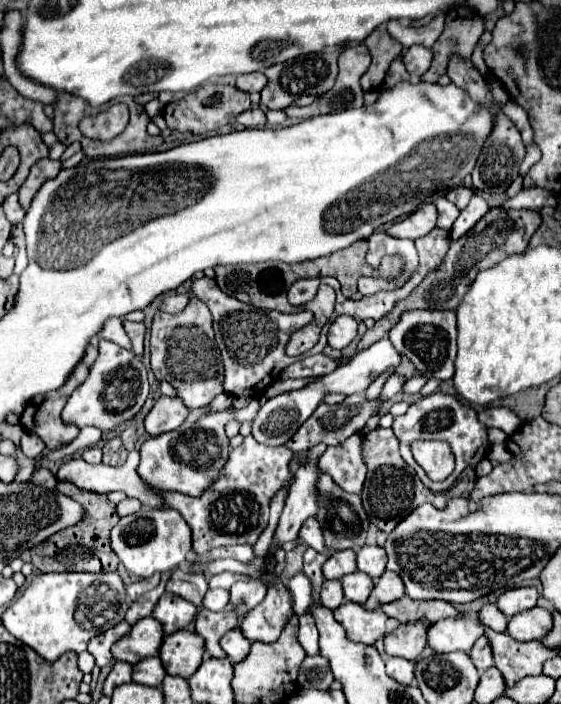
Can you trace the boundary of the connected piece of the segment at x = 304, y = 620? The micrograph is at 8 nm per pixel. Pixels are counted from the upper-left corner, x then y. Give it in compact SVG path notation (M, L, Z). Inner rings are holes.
M301 614L299 616L299 642L305 648L305 652L309 656L319 654L319 646L317 646L317 626L315 626L315 618L313 614Z

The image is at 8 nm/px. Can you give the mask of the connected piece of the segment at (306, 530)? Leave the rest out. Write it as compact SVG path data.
M311 518L311 520L307 520L307 522L303 524L301 534L303 534L303 542L305 542L307 546L315 548L317 552L323 552L323 550L325 550L325 554L327 554L327 556L335 552L335 550L327 550L327 548L323 548L323 536L321 536L319 524L317 524L313 518Z

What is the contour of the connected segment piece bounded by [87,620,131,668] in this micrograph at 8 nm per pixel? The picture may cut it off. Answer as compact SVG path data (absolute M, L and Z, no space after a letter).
M123 620L123 622L115 624L113 628L109 628L107 632L101 632L101 634L97 634L95 638L91 638L87 650L95 656L99 668L111 664L111 660L113 660L113 656L111 656L111 646L113 646L119 638L123 638L129 630L131 630L131 624Z

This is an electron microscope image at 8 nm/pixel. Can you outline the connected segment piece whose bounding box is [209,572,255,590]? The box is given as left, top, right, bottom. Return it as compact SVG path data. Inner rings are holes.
M221 572L221 574L215 574L211 580L209 580L209 586L211 588L225 588L225 590L229 590L231 588L231 584L235 584L235 582L239 582L239 580L255 580L255 578L251 578L251 576L245 576L245 574L233 574L233 572Z

